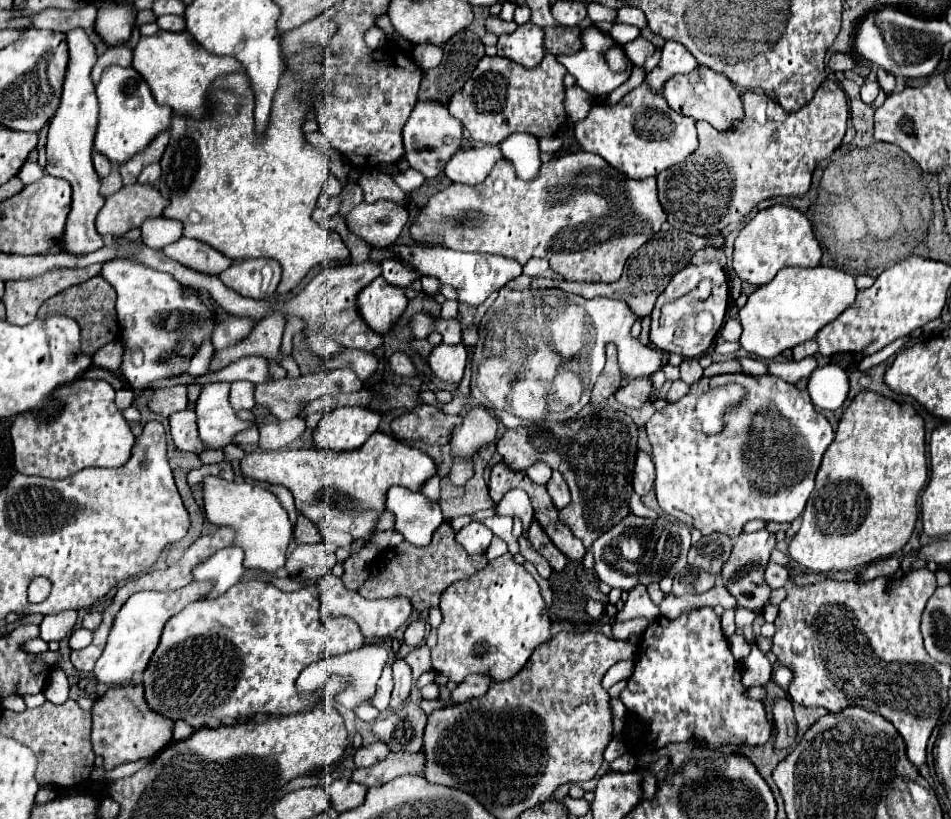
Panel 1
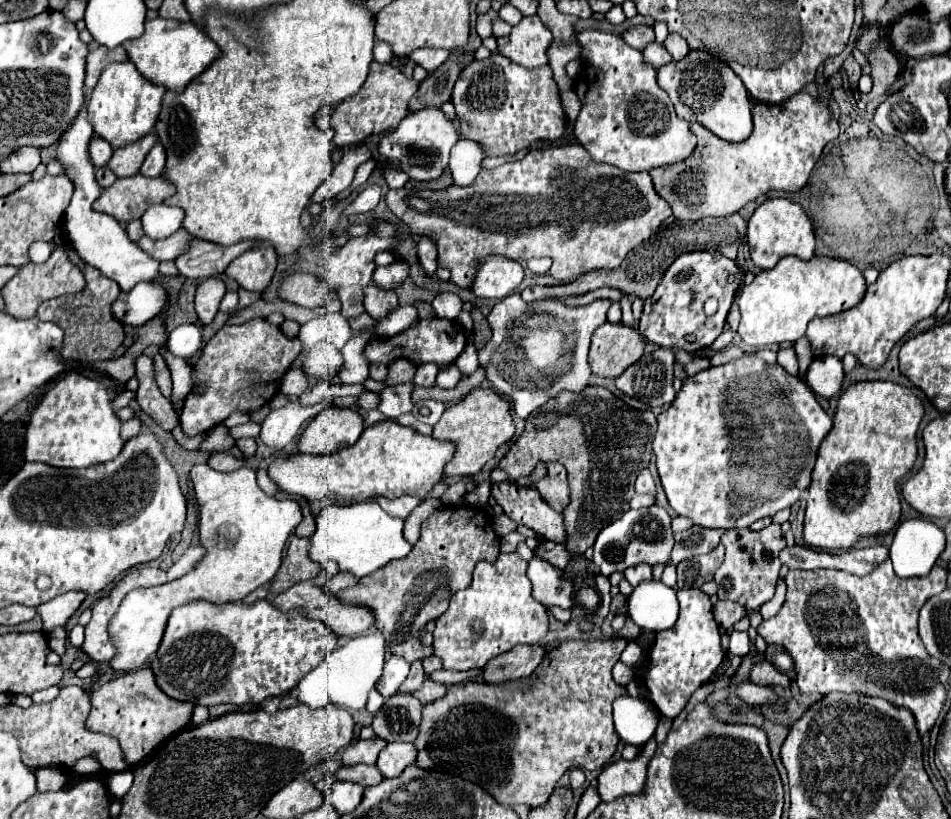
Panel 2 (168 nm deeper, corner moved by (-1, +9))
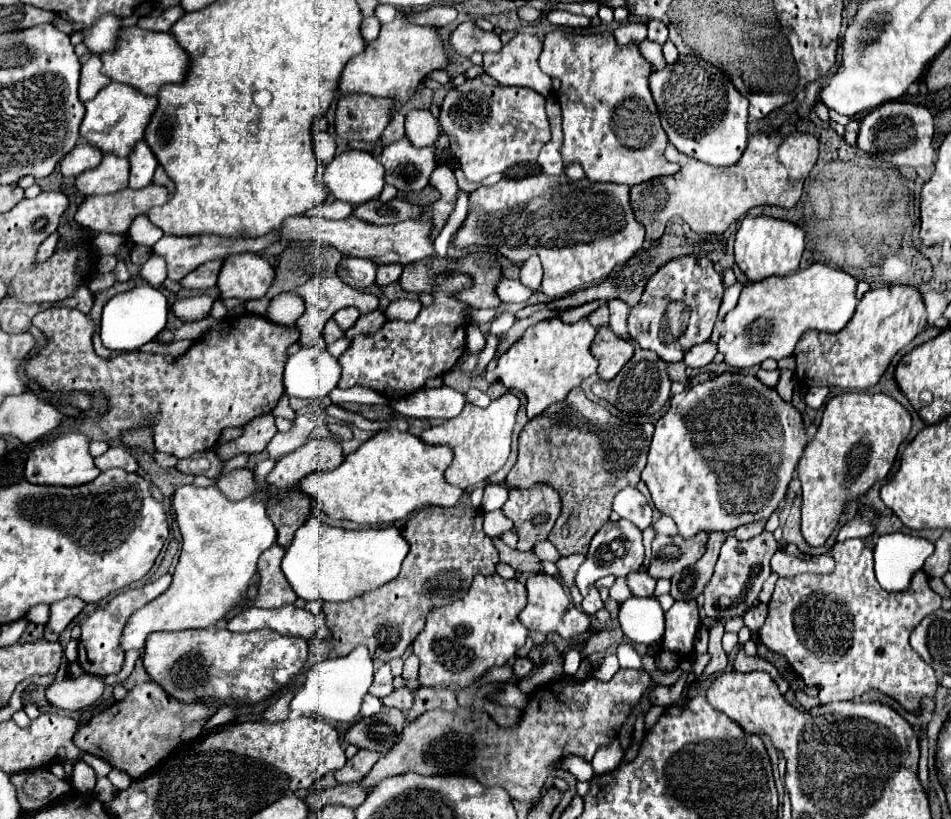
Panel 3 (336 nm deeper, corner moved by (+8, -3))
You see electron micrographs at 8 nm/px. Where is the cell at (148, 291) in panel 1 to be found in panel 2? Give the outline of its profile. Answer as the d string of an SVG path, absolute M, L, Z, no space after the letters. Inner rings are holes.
M86 106L80 110L80 114L76 116L72 128L68 132L64 132L64 136L58 142L58 160L66 166L66 174L68 178L74 182L74 196L72 202L64 214L64 228L66 228L66 238L70 242L70 246L80 254L80 258L98 268L104 276L112 278L118 282L118 286L128 292L132 290L138 282L152 282L158 278L158 260L154 260L150 254L146 254L142 248L138 248L138 244L130 242L130 238L126 236L124 228L118 224L118 220L114 220L112 216L100 214L96 210L92 210L94 200L100 196L102 188L96 182L94 176L94 166L88 158L88 142L94 136L92 126L88 124L86 118Z

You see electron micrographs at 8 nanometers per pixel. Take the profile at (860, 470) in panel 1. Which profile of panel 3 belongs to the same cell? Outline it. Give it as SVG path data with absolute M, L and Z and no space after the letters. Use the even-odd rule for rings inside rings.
M846 392L833 396L823 412L821 424L817 428L815 438L807 444L799 466L797 478L803 486L803 504L801 504L801 532L809 546L825 546L833 530L839 526L843 510L847 502L859 500L875 482L883 480L899 452L901 442L907 438L911 430L911 414L891 396L885 393L871 394L869 392Z

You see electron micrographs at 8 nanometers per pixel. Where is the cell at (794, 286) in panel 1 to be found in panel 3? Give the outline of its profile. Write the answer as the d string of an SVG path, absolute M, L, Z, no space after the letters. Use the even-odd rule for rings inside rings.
M811 264L807 270L797 270L789 276L769 276L761 282L749 282L743 286L737 306L725 316L721 326L721 338L717 342L719 352L725 354L725 362L737 370L751 368L761 364L767 358L781 360L793 354L797 340L805 330L825 330L825 332L839 332L851 318L857 306L857 278L851 274L831 268L827 264Z

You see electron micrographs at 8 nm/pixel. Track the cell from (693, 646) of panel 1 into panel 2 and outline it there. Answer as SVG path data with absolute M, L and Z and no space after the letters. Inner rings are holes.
M700 588L678 590L678 602L678 622L670 630L656 634L656 642L650 650L650 664L644 674L648 700L658 708L660 714L670 718L676 718L684 710L690 696L712 678L716 668L726 658L726 652L720 646L720 628L712 616L708 594Z

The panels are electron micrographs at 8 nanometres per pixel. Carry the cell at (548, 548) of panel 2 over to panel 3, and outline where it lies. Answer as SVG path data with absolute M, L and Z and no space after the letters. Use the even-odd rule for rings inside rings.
M573 554L573 556L561 556L561 560L557 560L557 568L559 568L559 576L561 580L567 584L573 603L577 606L581 605L583 596L575 583L575 577L579 566L583 564L585 556L583 554Z

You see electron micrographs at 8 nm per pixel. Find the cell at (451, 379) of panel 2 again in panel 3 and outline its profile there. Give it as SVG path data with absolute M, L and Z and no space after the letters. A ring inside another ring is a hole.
M449 386L421 388L411 396L391 402L391 408L407 418L443 418L449 420L463 410L465 396Z

